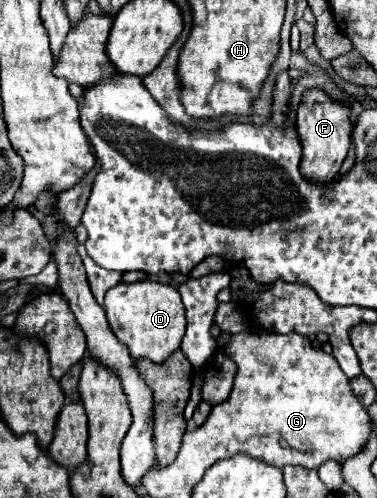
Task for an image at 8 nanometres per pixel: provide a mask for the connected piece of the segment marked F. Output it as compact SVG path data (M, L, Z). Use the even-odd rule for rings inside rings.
M308 88L302 94L302 100L296 110L298 134L302 138L302 174L316 182L330 182L336 178L352 136L352 120L350 120L350 104L332 98L322 88Z

